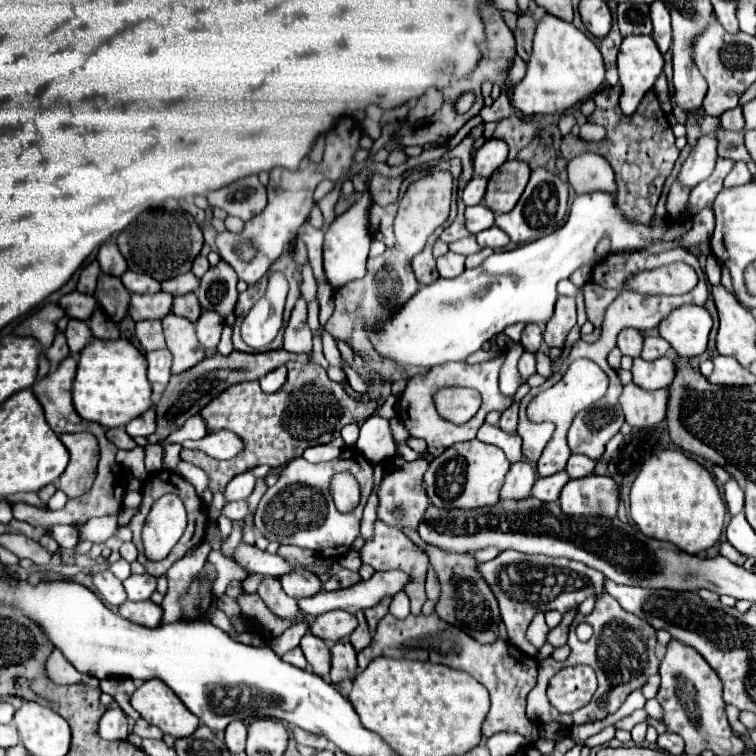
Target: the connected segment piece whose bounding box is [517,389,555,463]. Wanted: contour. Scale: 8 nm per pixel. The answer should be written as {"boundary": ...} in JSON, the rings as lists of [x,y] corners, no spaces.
{"boundary":[[[531,389],[529,395],[521,399],[517,433],[519,433],[521,439],[523,439],[523,457],[535,463],[535,461],[541,457],[541,451],[545,449],[545,443],[553,437],[553,431],[555,431],[555,429],[553,429],[549,423],[547,423],[547,425],[543,425],[543,423],[529,423],[525,409],[527,409],[529,401],[531,401],[533,397],[535,397],[535,395],[533,395],[533,389]]]}

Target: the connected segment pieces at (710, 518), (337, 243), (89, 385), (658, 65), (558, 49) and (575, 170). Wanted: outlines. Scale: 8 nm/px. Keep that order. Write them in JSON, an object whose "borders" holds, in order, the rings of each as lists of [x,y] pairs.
{"borders":[[[[677,449],[649,457],[631,485],[631,519],[641,533],[669,541],[689,555],[699,555],[713,547],[723,531],[725,503],[711,473]]],[[[363,193],[363,197],[341,217],[335,217],[329,231],[325,233],[323,243],[323,261],[325,261],[325,277],[331,283],[331,287],[343,287],[345,283],[351,283],[355,279],[361,279],[365,275],[365,263],[369,253],[369,193]]],[[[93,339],[81,351],[77,375],[73,381],[75,411],[107,429],[123,427],[151,407],[151,383],[147,381],[145,355],[127,339],[101,341]]],[[[625,37],[619,49],[617,57],[617,67],[619,67],[619,83],[623,87],[621,93],[621,111],[625,115],[633,115],[643,99],[643,95],[653,87],[657,77],[663,71],[663,55],[657,49],[653,37]]],[[[543,15],[533,37],[533,53],[527,63],[527,73],[513,91],[513,107],[527,115],[565,113],[569,107],[597,93],[603,81],[605,65],[595,43],[573,23]]],[[[581,153],[567,165],[569,183],[577,195],[591,191],[615,193],[615,175],[611,165],[597,153]]]]}

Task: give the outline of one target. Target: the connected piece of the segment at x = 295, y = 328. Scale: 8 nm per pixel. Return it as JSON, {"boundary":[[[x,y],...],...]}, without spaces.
{"boundary":[[[303,299],[297,301],[291,319],[285,329],[285,351],[291,353],[311,353],[313,349],[313,335],[307,327],[307,303]]]}

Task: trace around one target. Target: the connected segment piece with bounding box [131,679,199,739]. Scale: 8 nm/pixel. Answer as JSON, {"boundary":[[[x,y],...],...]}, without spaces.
{"boundary":[[[149,679],[139,689],[135,689],[131,707],[145,721],[157,725],[163,733],[169,733],[175,739],[193,735],[193,731],[199,727],[199,719],[159,679]]]}

